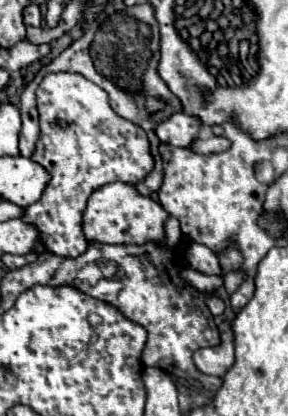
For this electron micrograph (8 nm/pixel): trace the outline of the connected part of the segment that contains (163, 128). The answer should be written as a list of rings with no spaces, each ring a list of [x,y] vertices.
[[[180,112],[160,122],[156,128],[156,136],[160,138],[160,142],[166,142],[178,148],[190,148],[192,142],[198,138],[200,128],[202,124],[198,124],[196,116],[188,116]]]

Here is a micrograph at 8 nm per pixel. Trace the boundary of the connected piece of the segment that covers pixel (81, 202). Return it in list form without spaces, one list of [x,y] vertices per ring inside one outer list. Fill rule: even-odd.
[[[82,74],[46,75],[36,90],[36,98],[40,112],[40,140],[32,160],[42,164],[52,180],[42,198],[26,208],[22,220],[40,230],[40,240],[48,252],[76,258],[88,248],[88,240],[82,232],[82,212],[90,194],[110,182],[138,184],[154,168],[154,160],[146,132],[140,126],[122,120],[110,108],[108,94]],[[56,122],[64,122],[66,126],[60,128]]]

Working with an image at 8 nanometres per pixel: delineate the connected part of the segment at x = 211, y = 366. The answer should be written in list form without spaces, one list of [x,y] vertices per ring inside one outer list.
[[[222,344],[218,348],[212,348],[210,360],[200,360],[200,350],[196,350],[194,364],[204,374],[224,376],[228,372],[228,368],[234,364],[234,344]]]

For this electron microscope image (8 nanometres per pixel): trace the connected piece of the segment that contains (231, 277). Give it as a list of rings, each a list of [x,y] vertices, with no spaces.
[[[228,272],[228,274],[224,274],[228,294],[232,294],[232,292],[242,284],[242,280],[244,280],[244,278],[246,278],[246,274],[244,274],[244,272]]]

